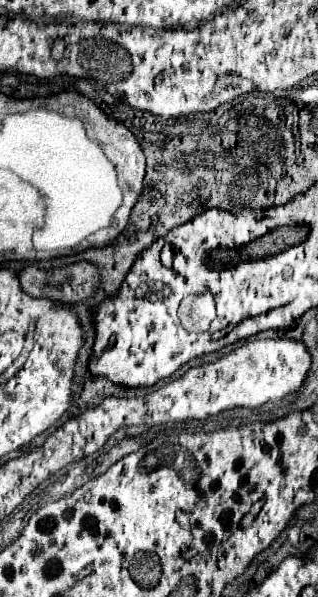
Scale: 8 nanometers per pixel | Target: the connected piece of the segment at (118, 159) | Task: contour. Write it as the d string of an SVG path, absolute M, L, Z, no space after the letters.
M59 93L59 95L47 97L47 99L29 99L27 111L31 107L47 107L51 111L61 111L61 107L69 107L69 111L73 111L73 115L77 115L77 119L81 119L85 123L85 129L89 131L89 135L93 135L93 139L97 139L97 143L101 143L101 147L105 147L105 155L109 155L109 159L113 159L113 163L117 163L117 175L121 175L121 187L125 187L125 203L121 203L121 207L117 209L117 215L113 215L115 227L107 227L105 231L97 231L97 235L89 235L89 239L85 239L85 243L81 243L81 251L85 251L89 247L103 247L103 245L111 243L125 229L125 225L129 221L131 207L135 205L135 201L143 189L145 155L143 155L135 135L127 127L117 123L115 119L109 119L107 115L103 115L95 103L83 99L79 93Z

